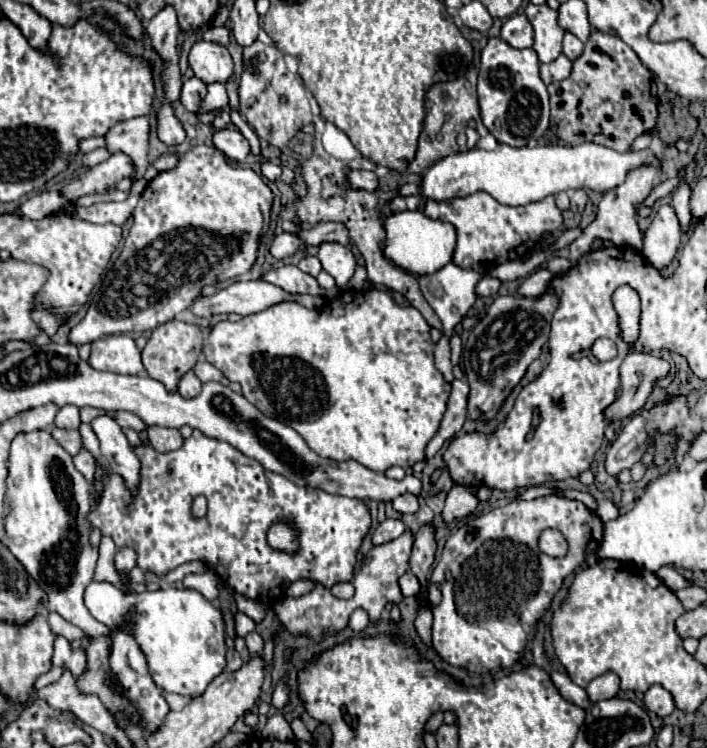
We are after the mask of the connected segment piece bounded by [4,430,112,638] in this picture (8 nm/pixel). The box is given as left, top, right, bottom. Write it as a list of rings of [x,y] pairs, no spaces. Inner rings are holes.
[[[48,430],[18,434],[10,444],[8,456],[8,478],[6,478],[6,496],[8,510],[6,510],[6,532],[10,536],[8,548],[10,552],[24,564],[26,572],[40,584],[40,588],[48,594],[46,610],[58,612],[64,620],[74,626],[80,626],[88,636],[106,636],[110,638],[110,628],[94,620],[84,606],[84,590],[90,584],[98,560],[98,550],[94,550],[88,542],[90,524],[86,514],[90,512],[90,498],[88,498],[88,480],[74,468],[72,456],[50,436]]]

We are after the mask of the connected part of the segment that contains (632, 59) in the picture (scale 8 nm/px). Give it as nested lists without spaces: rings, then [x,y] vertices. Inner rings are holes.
[[[594,30],[590,38],[584,44],[582,56],[572,62],[572,72],[566,80],[548,84],[548,94],[550,94],[550,130],[564,140],[566,144],[582,144],[582,142],[594,142],[608,146],[616,152],[626,152],[630,150],[632,142],[636,136],[644,134],[656,124],[658,110],[656,110],[656,82],[652,72],[638,60],[636,52],[618,40],[614,34],[604,34]]]

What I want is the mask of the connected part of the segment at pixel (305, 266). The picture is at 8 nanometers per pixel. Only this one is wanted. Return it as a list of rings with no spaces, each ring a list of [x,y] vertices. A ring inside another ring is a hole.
[[[304,256],[300,262],[298,262],[298,268],[310,276],[318,276],[322,266],[320,266],[320,260],[316,256]]]

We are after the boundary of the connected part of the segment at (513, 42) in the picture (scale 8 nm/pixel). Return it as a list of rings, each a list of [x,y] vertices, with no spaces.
[[[516,14],[502,26],[500,38],[506,44],[510,44],[512,48],[530,48],[532,38],[534,38],[534,30],[524,14]]]

